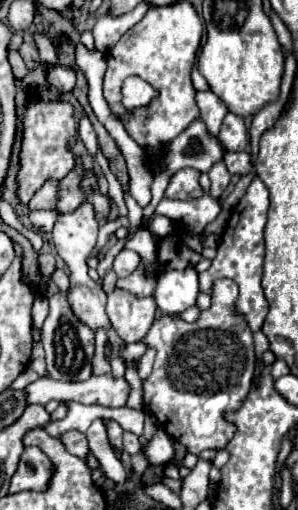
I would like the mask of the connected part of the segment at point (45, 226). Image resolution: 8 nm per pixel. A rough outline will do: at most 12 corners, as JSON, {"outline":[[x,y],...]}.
{"outline":[[31,210],[29,220],[41,234],[51,232],[59,212]]}

